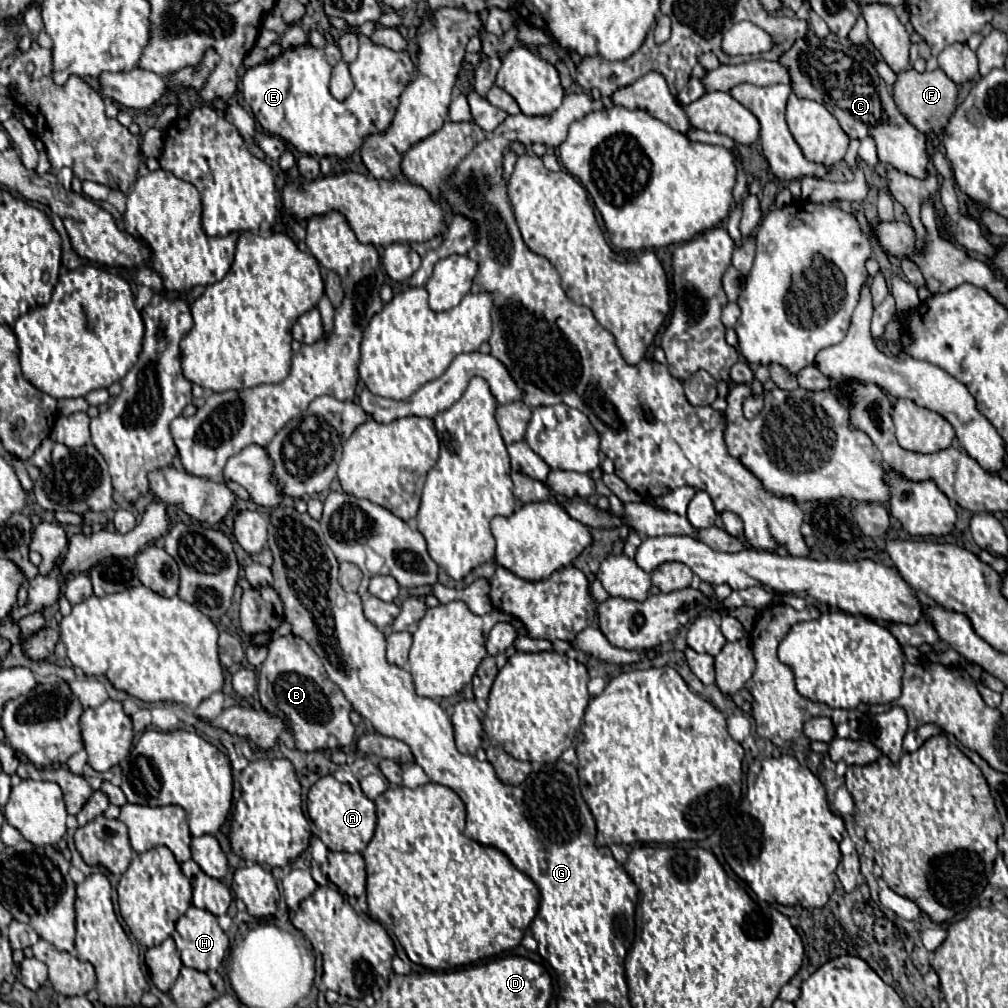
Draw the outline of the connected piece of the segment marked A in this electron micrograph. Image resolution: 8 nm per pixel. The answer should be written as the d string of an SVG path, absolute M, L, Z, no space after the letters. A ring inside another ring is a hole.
M339 769L336 774L318 780L308 792L308 816L314 822L312 834L320 838L328 850L342 852L364 852L374 836L376 828L376 808L374 802L362 792L358 779L352 772Z

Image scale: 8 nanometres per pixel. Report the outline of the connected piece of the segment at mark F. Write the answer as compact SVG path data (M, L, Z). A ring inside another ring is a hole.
M908 68L896 74L896 82L892 86L892 98L896 102L896 108L906 116L910 124L918 128L918 132L926 136L932 136L932 134L940 136L944 126L948 124L950 114L956 108L958 90L960 86L954 84L940 68L934 72L922 72L922 74L918 74L914 68Z

